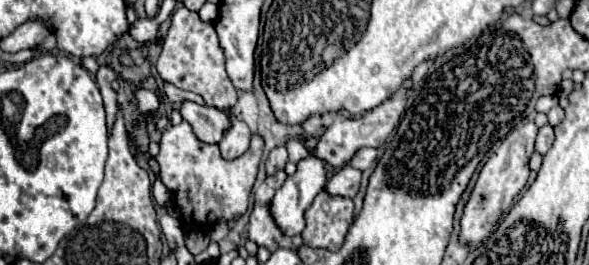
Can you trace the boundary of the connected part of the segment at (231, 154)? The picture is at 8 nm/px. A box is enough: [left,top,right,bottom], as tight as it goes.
[219,111,251,159]

